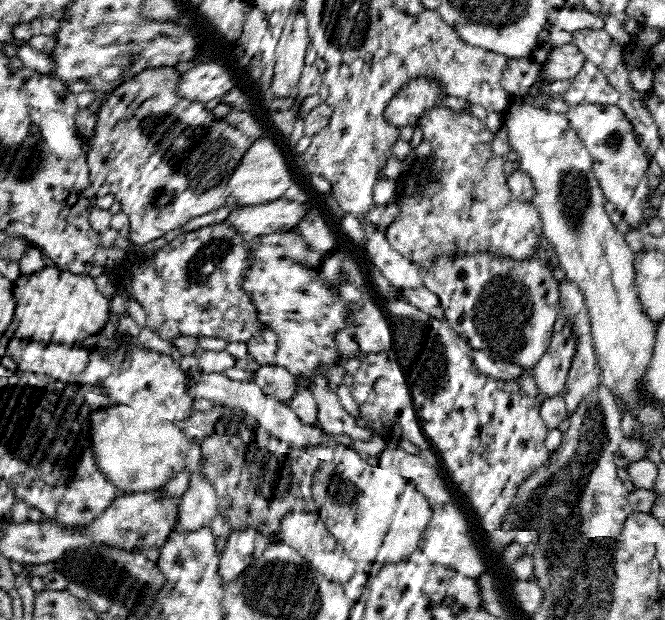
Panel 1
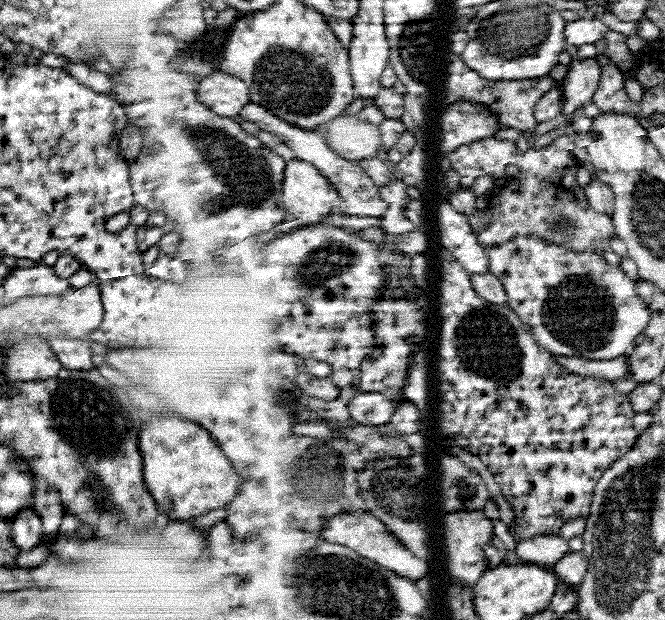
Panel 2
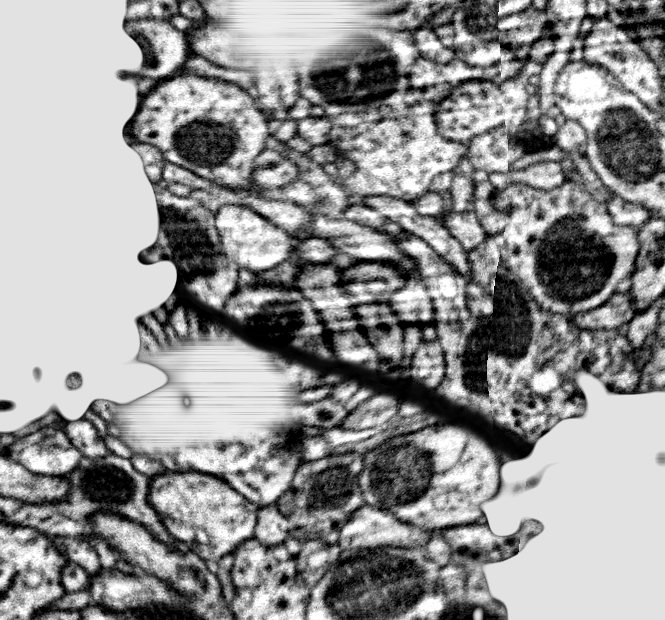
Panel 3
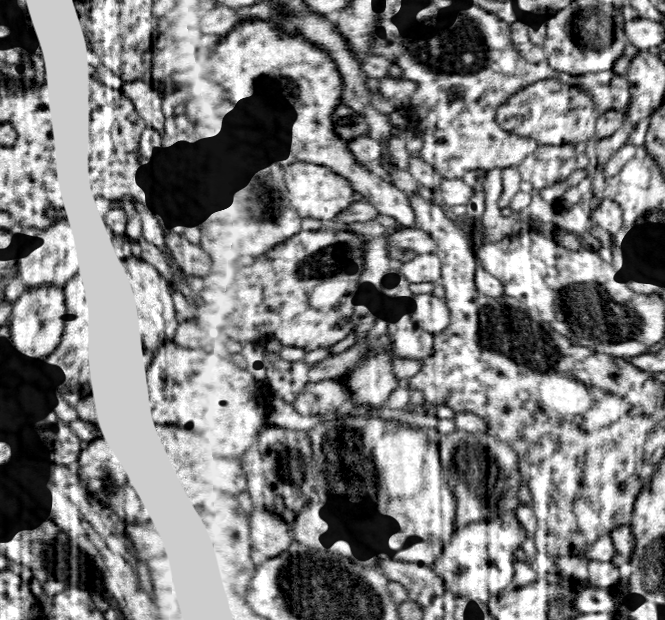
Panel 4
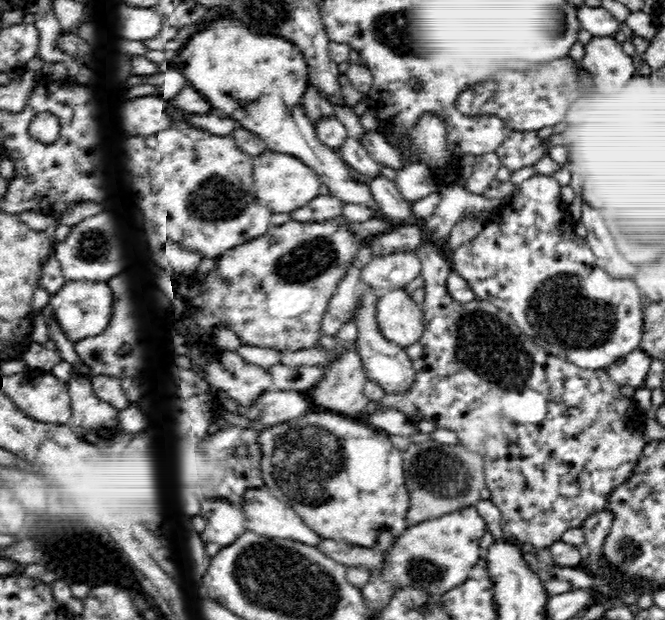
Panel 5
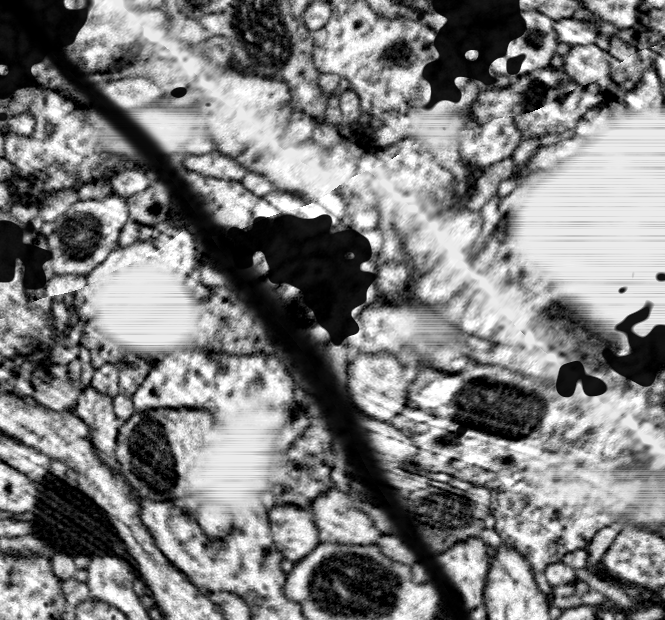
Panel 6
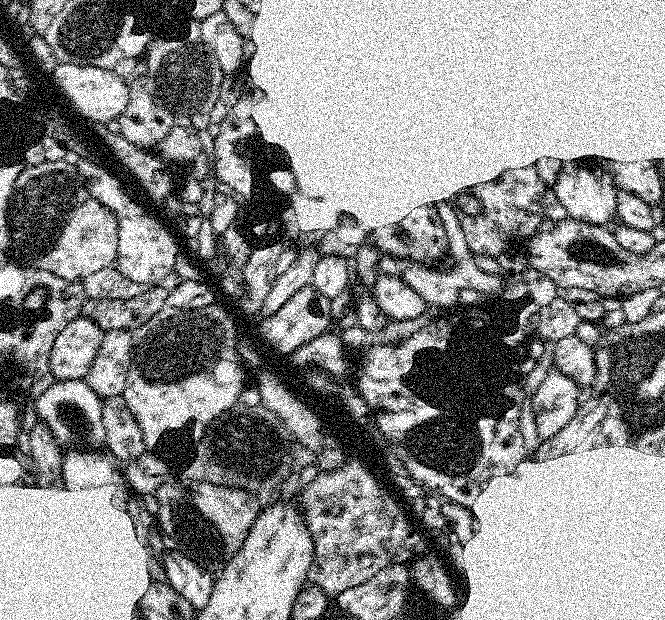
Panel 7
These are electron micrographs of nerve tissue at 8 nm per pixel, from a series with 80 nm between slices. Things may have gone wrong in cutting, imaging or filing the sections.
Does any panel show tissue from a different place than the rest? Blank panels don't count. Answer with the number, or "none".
none

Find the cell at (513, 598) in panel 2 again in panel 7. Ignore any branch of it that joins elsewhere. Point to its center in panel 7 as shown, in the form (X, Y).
(191, 581)

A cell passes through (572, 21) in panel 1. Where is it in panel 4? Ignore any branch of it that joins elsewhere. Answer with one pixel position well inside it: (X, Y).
(644, 34)

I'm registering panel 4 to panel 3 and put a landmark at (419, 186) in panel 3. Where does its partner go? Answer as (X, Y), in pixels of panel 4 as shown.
(461, 175)

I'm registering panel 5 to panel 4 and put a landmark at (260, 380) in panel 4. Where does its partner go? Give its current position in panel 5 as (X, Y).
(210, 385)

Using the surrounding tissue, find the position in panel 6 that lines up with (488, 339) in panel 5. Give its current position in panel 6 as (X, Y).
(488, 399)

